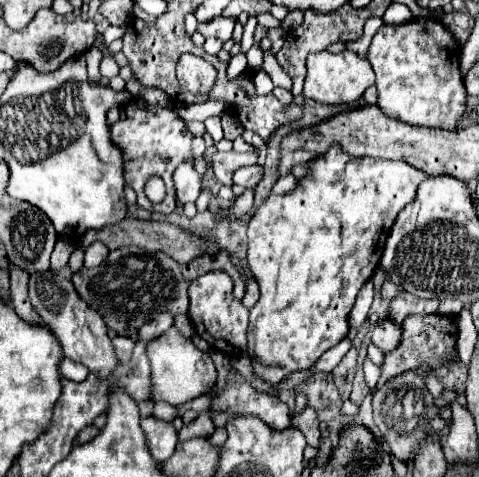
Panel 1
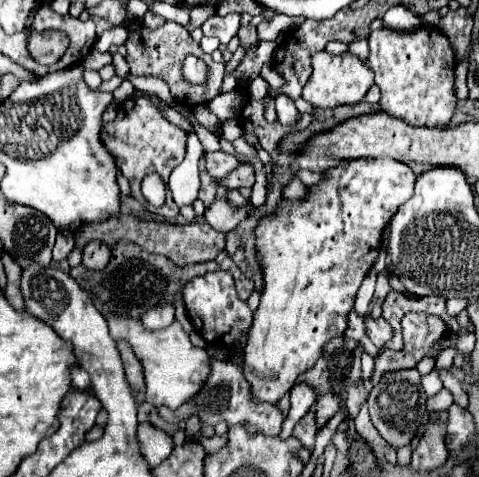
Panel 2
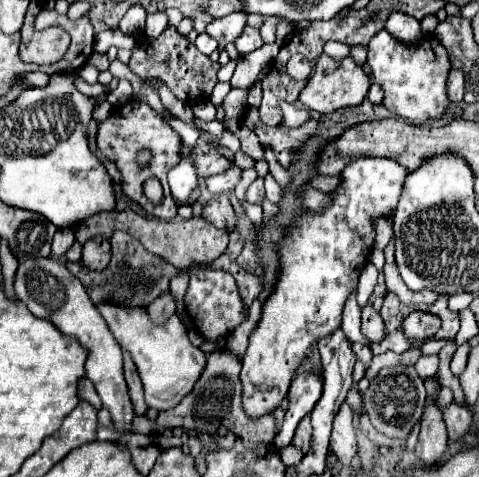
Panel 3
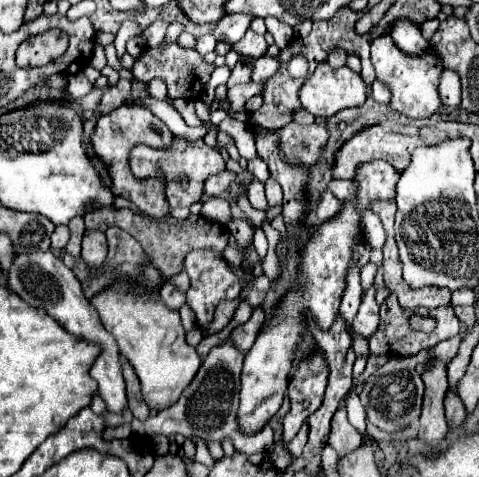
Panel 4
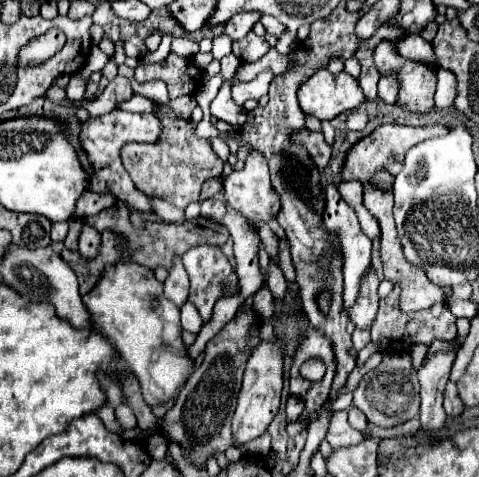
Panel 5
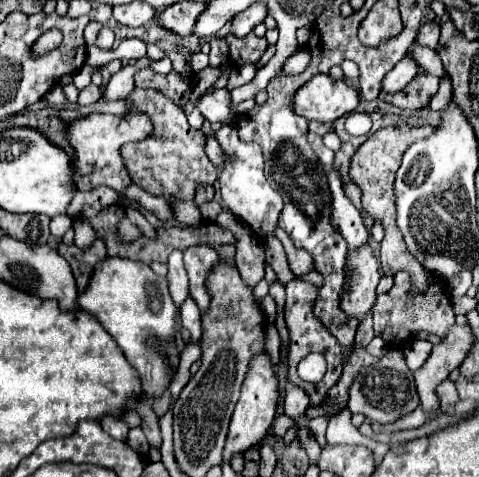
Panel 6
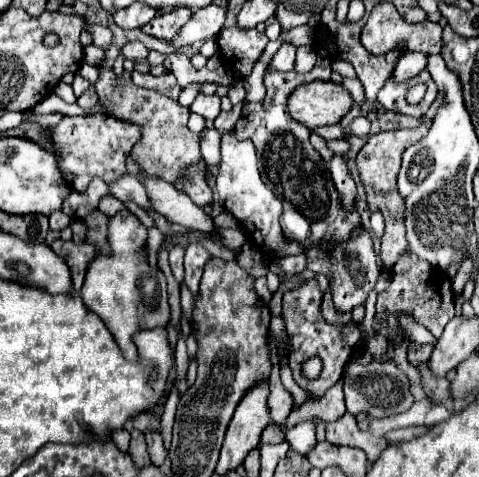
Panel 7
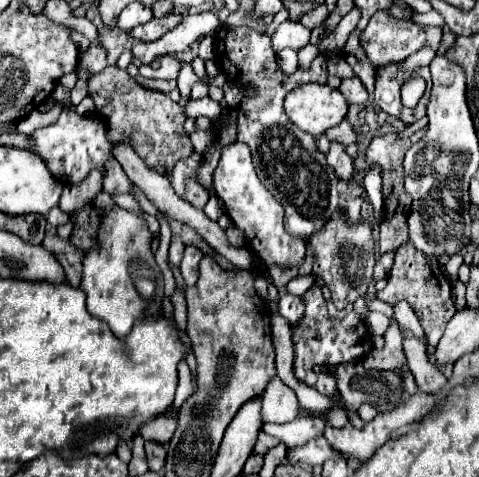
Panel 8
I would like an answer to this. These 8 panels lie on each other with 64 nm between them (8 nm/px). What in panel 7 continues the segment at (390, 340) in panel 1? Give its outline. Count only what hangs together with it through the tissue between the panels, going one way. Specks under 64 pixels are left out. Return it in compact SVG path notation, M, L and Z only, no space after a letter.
M364 230L358 238L350 238L348 242L336 246L336 252L332 252L332 256L336 256L336 268L332 268L334 270L332 276L336 276L336 280L332 282L336 310L352 312L356 306L366 304L368 294L374 290L374 284L380 278L380 268L376 264L376 254L372 248L370 234Z

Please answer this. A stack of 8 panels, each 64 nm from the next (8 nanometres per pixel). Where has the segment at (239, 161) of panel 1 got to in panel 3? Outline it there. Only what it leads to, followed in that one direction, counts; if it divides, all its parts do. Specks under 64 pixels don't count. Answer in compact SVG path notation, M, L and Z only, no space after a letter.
M198 142L196 150L190 150L186 146L182 146L182 148L184 148L182 156L192 156L194 158L198 176L208 178L208 176L214 176L214 174L222 174L222 172L226 172L228 168L234 166L232 160L228 160L220 152L212 152L212 148L208 148L208 144L204 144L204 142Z

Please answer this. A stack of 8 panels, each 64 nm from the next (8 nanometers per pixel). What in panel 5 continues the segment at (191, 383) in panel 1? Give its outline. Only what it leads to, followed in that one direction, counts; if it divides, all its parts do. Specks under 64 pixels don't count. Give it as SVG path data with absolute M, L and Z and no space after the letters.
M116 264L106 272L104 280L96 284L96 288L82 300L90 310L94 324L104 332L104 336L108 336L112 344L116 344L118 354L128 362L128 368L138 378L146 404L160 406L168 400L174 400L194 370L194 358L188 356L188 346L182 342L180 308L164 298L162 282L154 278L154 272L140 264Z

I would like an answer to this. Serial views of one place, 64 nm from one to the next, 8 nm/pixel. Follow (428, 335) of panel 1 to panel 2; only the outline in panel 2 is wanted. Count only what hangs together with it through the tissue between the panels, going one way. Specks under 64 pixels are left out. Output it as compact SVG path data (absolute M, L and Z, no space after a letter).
M408 314L402 320L404 348L398 352L382 352L376 358L372 384L378 384L386 372L416 368L424 356L436 358L442 352L442 340L448 338L448 326L442 318L432 314Z

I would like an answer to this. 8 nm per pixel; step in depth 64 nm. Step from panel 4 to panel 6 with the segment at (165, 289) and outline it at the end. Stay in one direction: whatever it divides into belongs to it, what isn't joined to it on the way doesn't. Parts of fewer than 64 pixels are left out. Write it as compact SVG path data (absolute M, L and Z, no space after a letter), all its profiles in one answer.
M172 252L168 260L168 290L176 306L188 298L188 276L182 262L182 252Z

